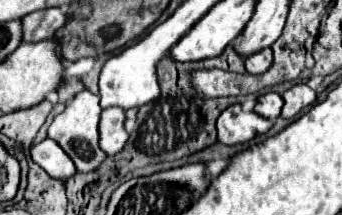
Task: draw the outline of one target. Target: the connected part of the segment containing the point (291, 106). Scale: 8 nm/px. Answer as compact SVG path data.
M305 83L293 85L291 89L287 89L283 95L283 109L281 109L281 117L283 119L291 119L295 117L301 109L309 107L315 101L315 91L311 87L307 87Z

